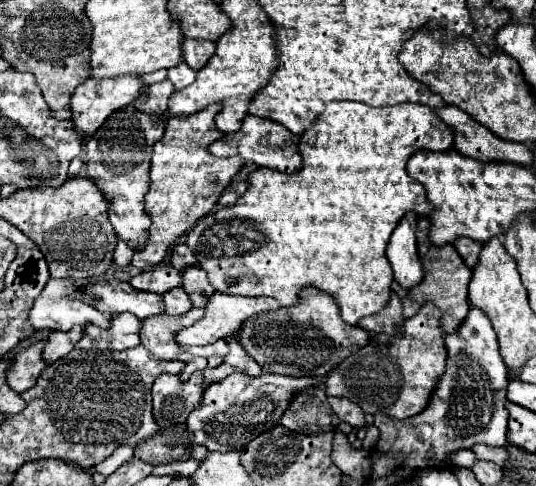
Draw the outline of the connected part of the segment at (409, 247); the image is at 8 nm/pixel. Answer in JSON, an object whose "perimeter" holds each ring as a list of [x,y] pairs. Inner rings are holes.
{"perimeter":[[[409,211],[399,221],[387,245],[387,259],[393,267],[395,281],[399,281],[403,289],[411,289],[423,277],[423,267],[415,243],[415,223],[417,223],[417,215]]]}

